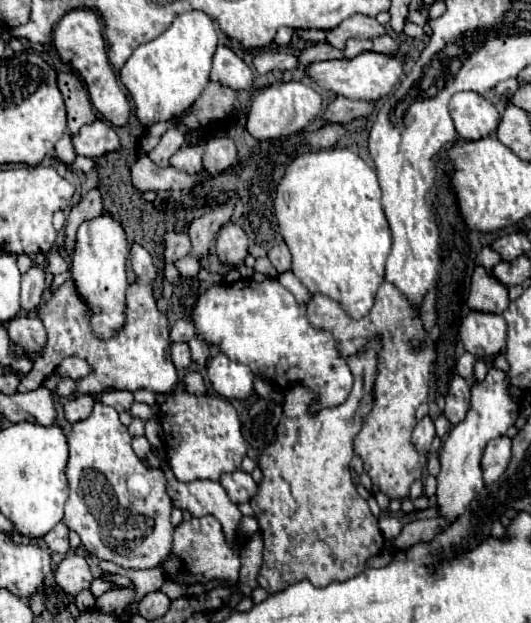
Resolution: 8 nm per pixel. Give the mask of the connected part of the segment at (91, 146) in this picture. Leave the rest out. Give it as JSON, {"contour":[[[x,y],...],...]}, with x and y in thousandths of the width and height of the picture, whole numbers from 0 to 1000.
{"contour":[[[179,194],[179,201],[160,201],[137,220],[137,233],[141,233],[145,249],[183,255],[198,246],[220,242],[224,239],[224,220],[209,201],[202,201],[194,194]]]}

